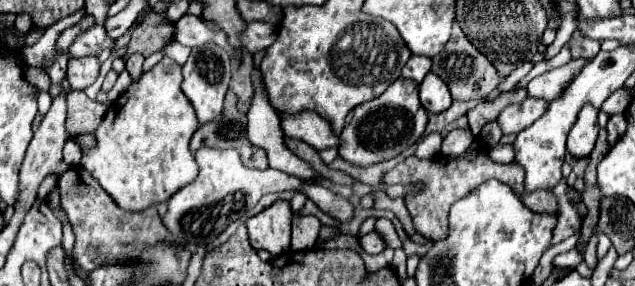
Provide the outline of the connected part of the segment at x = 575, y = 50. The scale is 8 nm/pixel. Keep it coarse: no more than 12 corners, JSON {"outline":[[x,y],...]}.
{"outline":[[572,33],[568,47],[572,59],[592,59],[600,51],[598,41]]}

